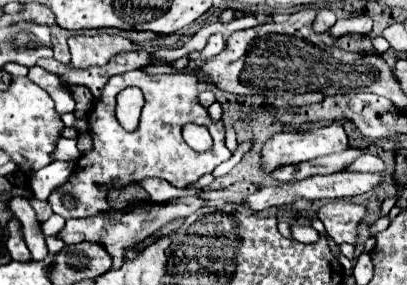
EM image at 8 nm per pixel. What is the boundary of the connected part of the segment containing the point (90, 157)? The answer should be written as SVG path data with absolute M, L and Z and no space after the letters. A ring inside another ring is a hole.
M132 70L126 74L112 76L110 82L104 86L100 102L96 100L90 116L88 116L88 126L90 126L90 136L92 136L92 150L86 152L82 158L78 158L74 172L62 184L56 188L48 204L52 206L54 214L62 216L65 220L77 218L90 218L90 216L100 216L108 214L110 206L106 196L110 190L124 190L126 186L140 184L146 178L162 178L170 182L176 188L188 188L194 182L198 182L204 174L212 172L218 164L226 162L232 152L224 144L224 126L222 120L212 124L208 110L200 106L198 94L200 94L202 84L198 84L198 76L176 72L176 74L162 74L162 76L148 76L142 70ZM136 86L144 94L144 108L140 116L140 124L134 132L126 132L118 120L116 120L116 96L124 88ZM186 124L202 124L208 128L212 136L212 148L206 152L196 152L192 150L184 138L182 138L182 128ZM64 194L74 194L78 200L78 208L66 210L62 206L62 196Z

